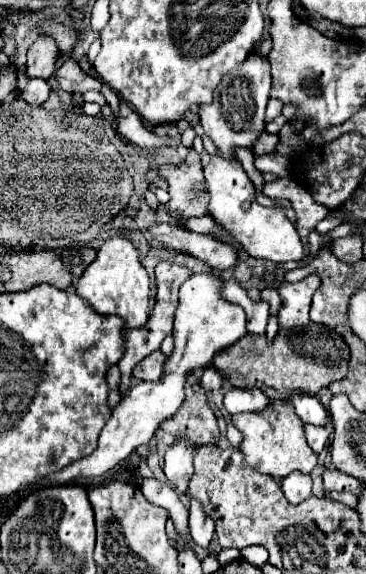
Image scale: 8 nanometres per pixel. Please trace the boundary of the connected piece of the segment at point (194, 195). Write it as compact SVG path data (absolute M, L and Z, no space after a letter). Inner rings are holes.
M189 149L189 155L183 165L161 167L157 169L157 175L169 183L171 201L167 203L167 209L177 219L177 223L183 223L183 217L207 215L205 199L209 197L205 195L205 185L201 179L201 161L195 149Z

